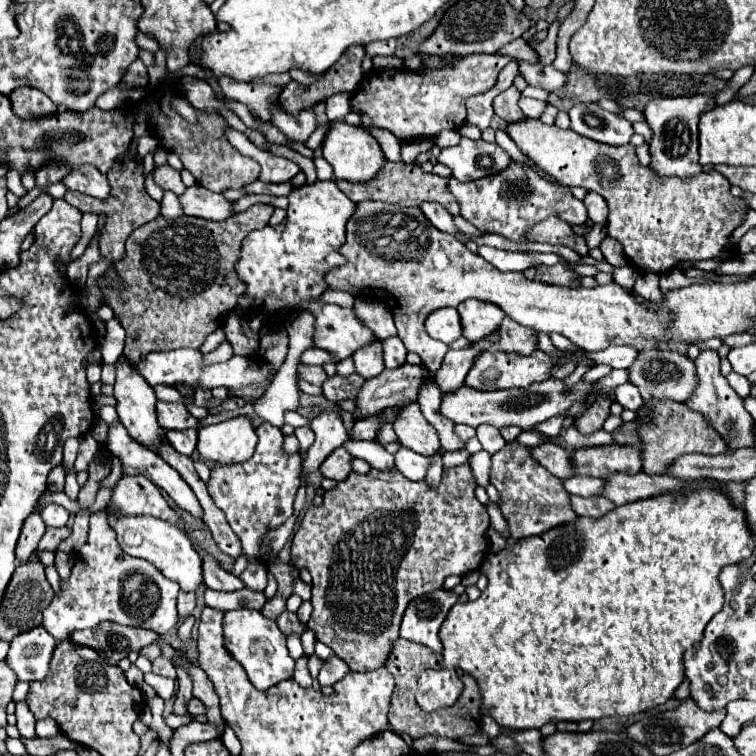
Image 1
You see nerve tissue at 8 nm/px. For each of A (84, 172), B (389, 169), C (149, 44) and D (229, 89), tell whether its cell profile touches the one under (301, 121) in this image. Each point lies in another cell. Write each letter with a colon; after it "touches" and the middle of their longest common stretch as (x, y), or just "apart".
A: apart
B: apart
C: apart
D: touches (269, 107)

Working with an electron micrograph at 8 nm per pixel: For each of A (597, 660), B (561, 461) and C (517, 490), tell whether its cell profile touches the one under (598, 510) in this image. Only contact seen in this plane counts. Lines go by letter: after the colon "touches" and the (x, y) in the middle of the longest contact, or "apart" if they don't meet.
A: touches (600, 517)
B: apart
C: touches (572, 507)

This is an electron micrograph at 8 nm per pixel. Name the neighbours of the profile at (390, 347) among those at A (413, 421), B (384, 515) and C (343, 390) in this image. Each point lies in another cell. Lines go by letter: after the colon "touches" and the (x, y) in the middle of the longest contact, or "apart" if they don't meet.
A: apart
B: apart
C: apart

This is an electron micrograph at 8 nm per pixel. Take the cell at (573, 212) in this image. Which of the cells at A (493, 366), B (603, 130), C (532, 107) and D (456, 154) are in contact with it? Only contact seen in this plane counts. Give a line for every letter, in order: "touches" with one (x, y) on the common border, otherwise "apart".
A: apart
B: apart
C: apart
D: touches (483, 176)

